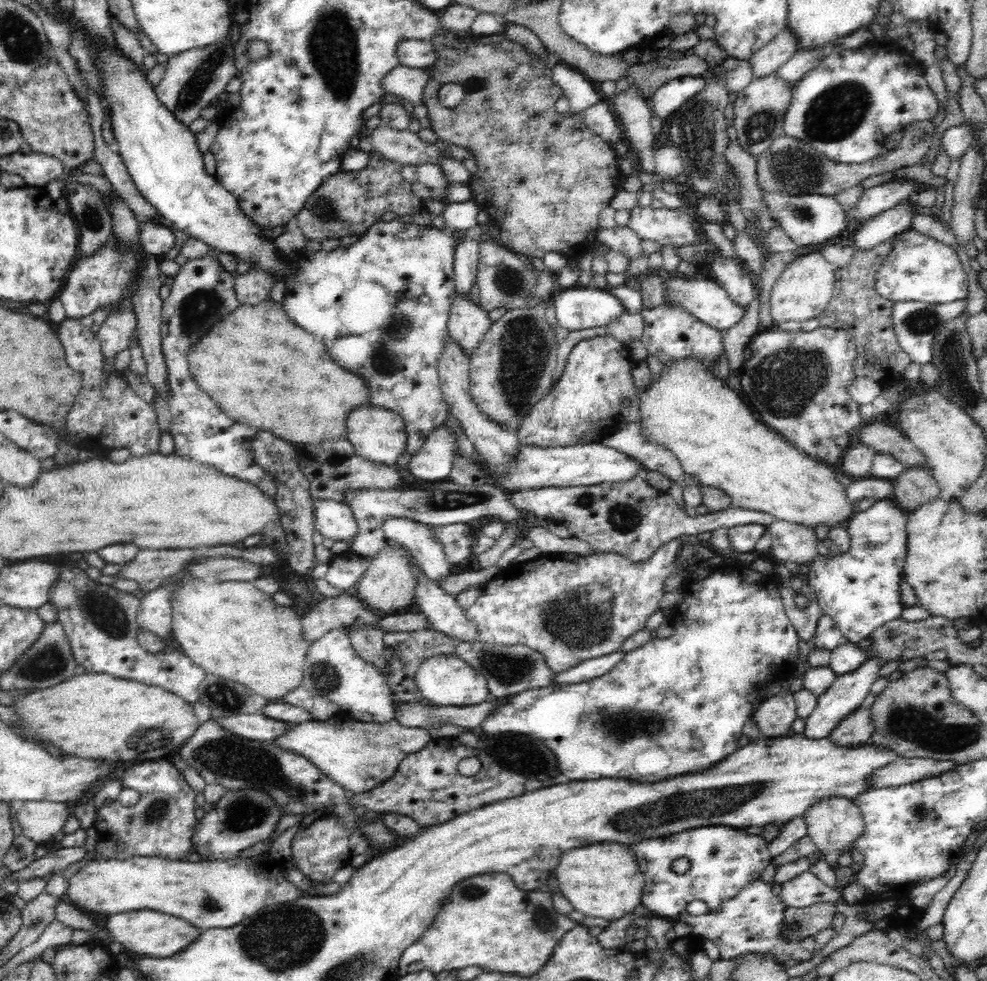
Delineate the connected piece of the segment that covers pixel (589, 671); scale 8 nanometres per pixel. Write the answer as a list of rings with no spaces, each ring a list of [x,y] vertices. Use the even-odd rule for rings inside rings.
[[[622,650],[602,656],[600,658],[590,658],[566,670],[558,673],[553,680],[554,685],[576,684],[578,682],[588,682],[603,674],[606,674],[618,662],[622,662],[626,653]]]

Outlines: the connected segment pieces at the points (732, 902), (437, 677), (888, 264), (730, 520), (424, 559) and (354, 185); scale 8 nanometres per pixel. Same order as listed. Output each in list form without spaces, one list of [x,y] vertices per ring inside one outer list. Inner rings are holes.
[[[756,878],[748,886],[744,886],[734,898],[722,902],[716,912],[707,910],[702,915],[693,916],[684,910],[678,919],[691,924],[692,937],[697,940],[707,937],[717,944],[722,959],[730,960],[742,954],[762,953],[771,956],[775,963],[781,964],[786,960],[796,960],[798,963],[810,960],[816,952],[814,935],[799,941],[782,938],[780,928],[782,928],[782,918],[784,918],[786,908],[781,898],[774,895],[771,884]]]
[[[439,655],[425,659],[416,670],[414,681],[422,696],[434,705],[439,706],[470,706],[480,704],[492,698],[489,684],[484,675],[474,670],[456,655]]]
[[[910,228],[893,237],[892,252],[886,255],[876,273],[876,292],[893,302],[912,301],[926,304],[948,304],[966,298],[968,277],[958,252],[926,234]]]
[[[636,474],[624,482],[602,482],[590,486],[544,487],[509,493],[513,505],[528,510],[540,519],[564,524],[570,536],[590,543],[598,553],[615,552],[632,562],[650,558],[665,542],[678,536],[710,533],[720,527],[732,528],[750,523],[767,527],[773,520],[770,514],[730,505],[728,508],[694,517],[686,514],[670,493],[657,491],[644,475]]]
[[[386,517],[383,531],[387,540],[396,541],[413,555],[423,573],[438,584],[450,574],[444,547],[434,541],[430,525],[420,524],[408,518]]]
[[[376,152],[370,153],[370,159],[364,170],[334,174],[308,197],[304,208],[296,215],[306,240],[322,244],[329,239],[340,241],[346,236],[364,236],[370,226],[382,221],[385,212],[412,216],[424,210],[424,201],[414,196],[412,184],[402,177],[402,165]]]

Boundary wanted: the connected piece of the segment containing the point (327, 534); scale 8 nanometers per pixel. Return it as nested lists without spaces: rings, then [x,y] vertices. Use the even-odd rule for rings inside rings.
[[[314,500],[314,530],[319,530],[323,538],[332,538],[332,540],[353,540],[358,534],[358,523],[354,519],[354,513],[346,503],[331,500]]]

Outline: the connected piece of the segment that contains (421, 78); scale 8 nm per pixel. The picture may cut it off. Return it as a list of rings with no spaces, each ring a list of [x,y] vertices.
[[[404,65],[392,68],[384,78],[384,94],[396,94],[410,101],[415,106],[420,104],[426,84],[430,80],[430,71],[421,68],[410,68]]]

